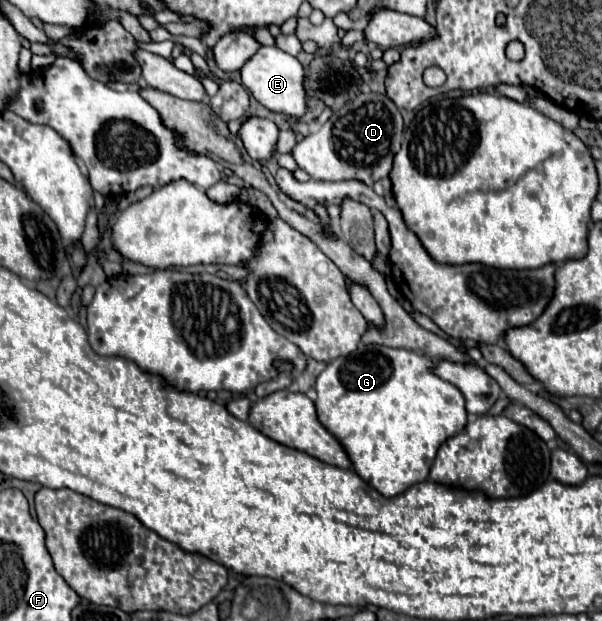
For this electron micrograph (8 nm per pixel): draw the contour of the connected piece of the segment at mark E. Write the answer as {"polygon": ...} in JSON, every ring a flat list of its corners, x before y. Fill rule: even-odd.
{"polygon":[[260,46,258,52,252,58,248,58,248,62,240,68,240,76,242,84,250,90,250,94,266,108,286,114,290,118,298,118,306,112,306,96,302,84,304,68,294,56,280,50,278,46]]}

